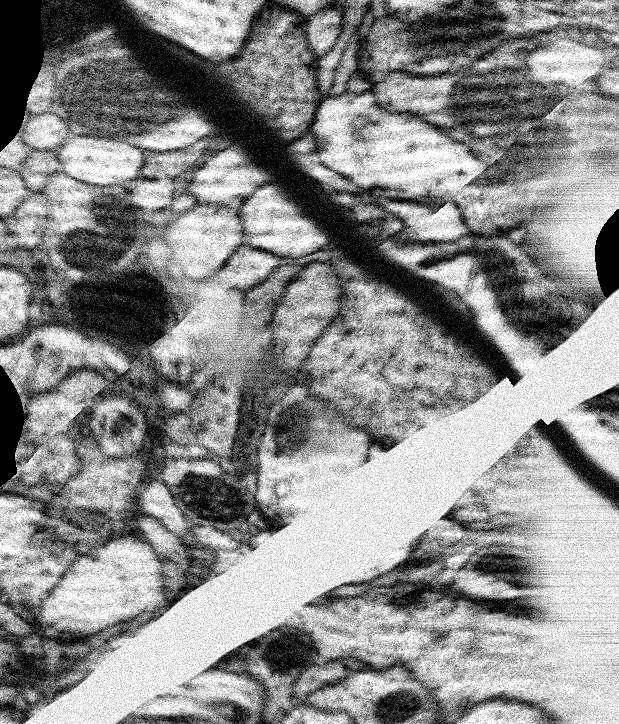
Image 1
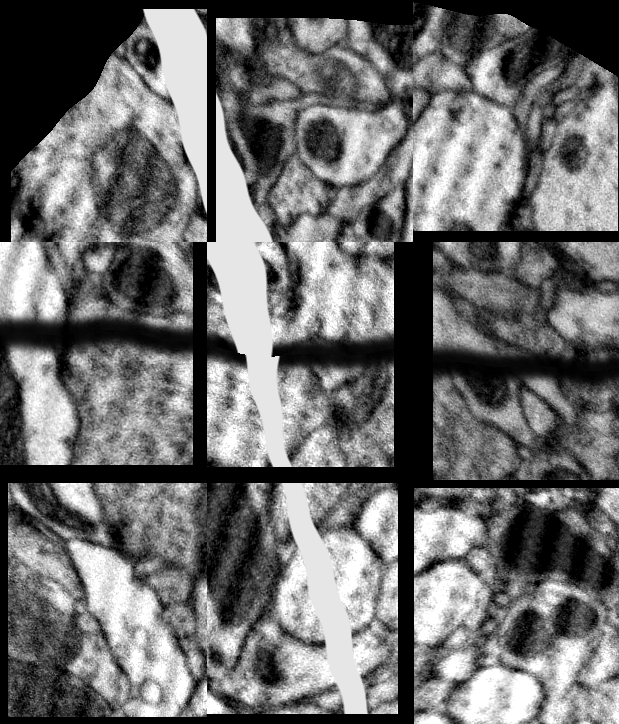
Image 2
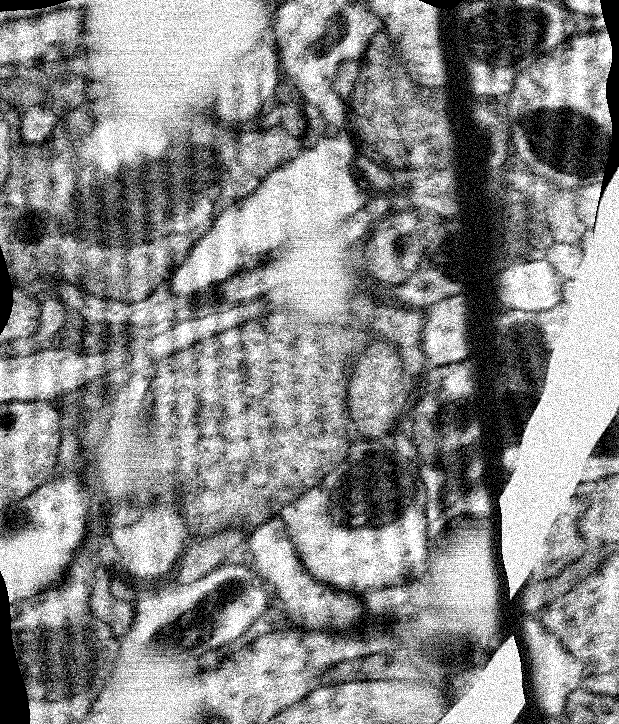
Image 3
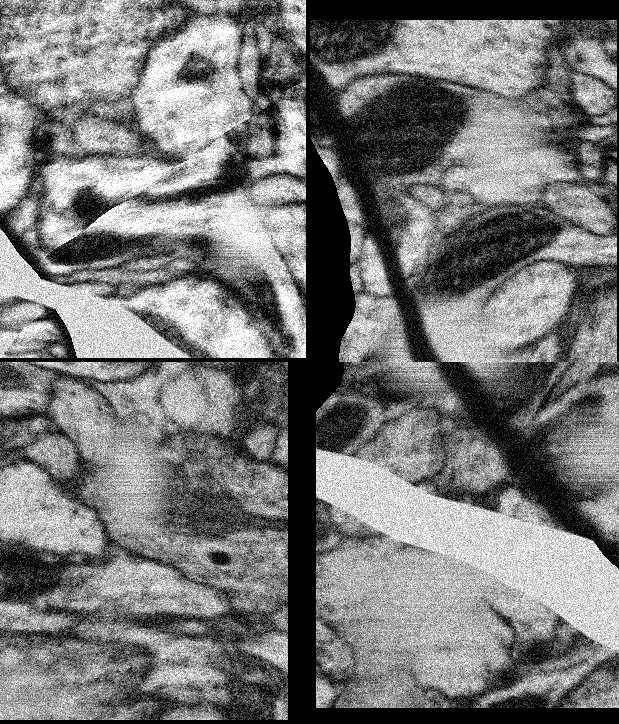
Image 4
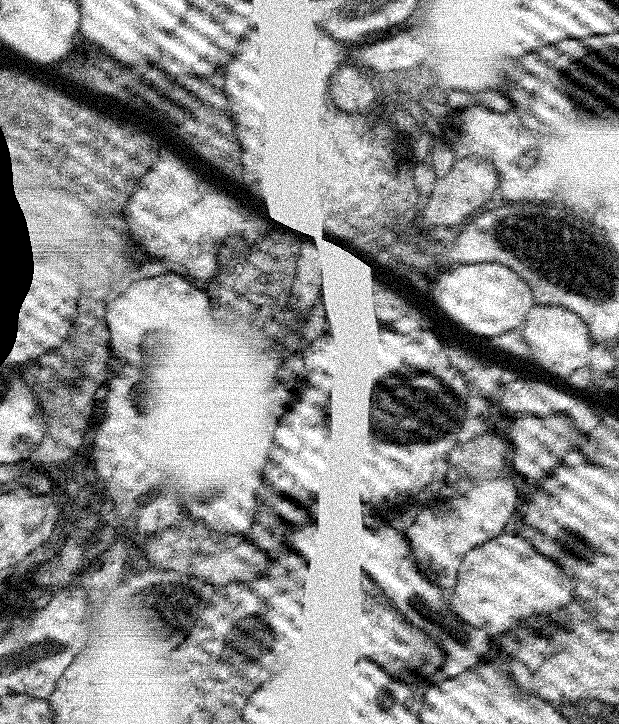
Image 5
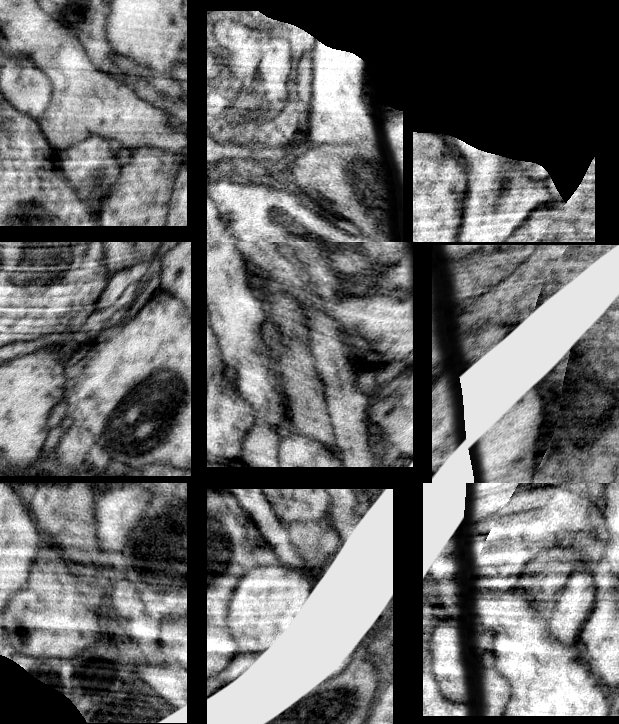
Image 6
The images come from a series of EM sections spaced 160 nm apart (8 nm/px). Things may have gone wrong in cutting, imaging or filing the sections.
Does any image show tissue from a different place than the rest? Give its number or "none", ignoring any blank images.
none

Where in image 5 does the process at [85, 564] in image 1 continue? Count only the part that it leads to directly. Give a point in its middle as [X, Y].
[504, 581]

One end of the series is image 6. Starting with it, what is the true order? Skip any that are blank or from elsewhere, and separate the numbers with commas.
6, 5, 4, 3, 1, 2

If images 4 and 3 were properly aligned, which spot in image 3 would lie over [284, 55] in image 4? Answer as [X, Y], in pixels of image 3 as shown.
[65, 489]

